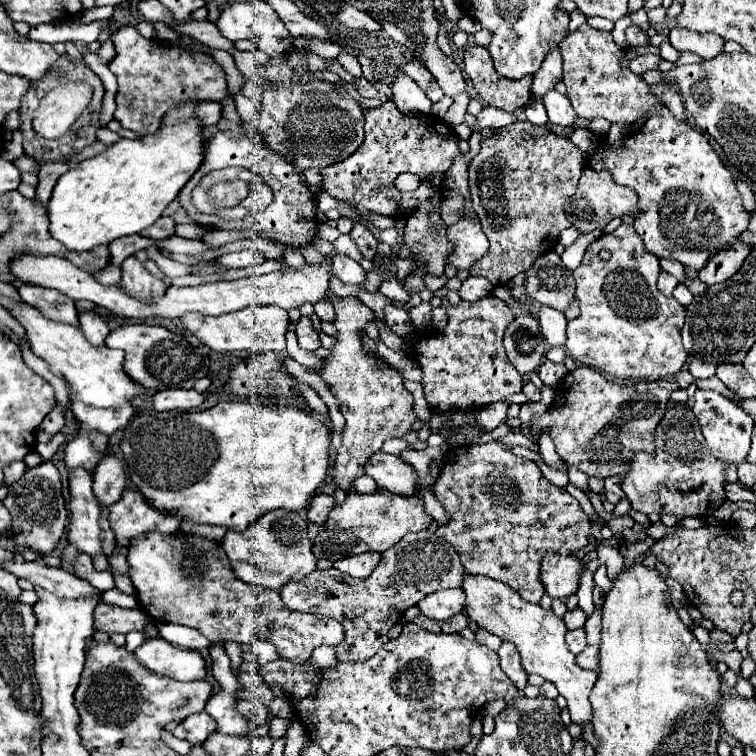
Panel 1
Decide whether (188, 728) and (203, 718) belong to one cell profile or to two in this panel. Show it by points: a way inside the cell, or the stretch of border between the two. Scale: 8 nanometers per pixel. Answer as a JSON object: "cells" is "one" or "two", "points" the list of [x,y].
{"cells":"one","points":[[195,721]]}

